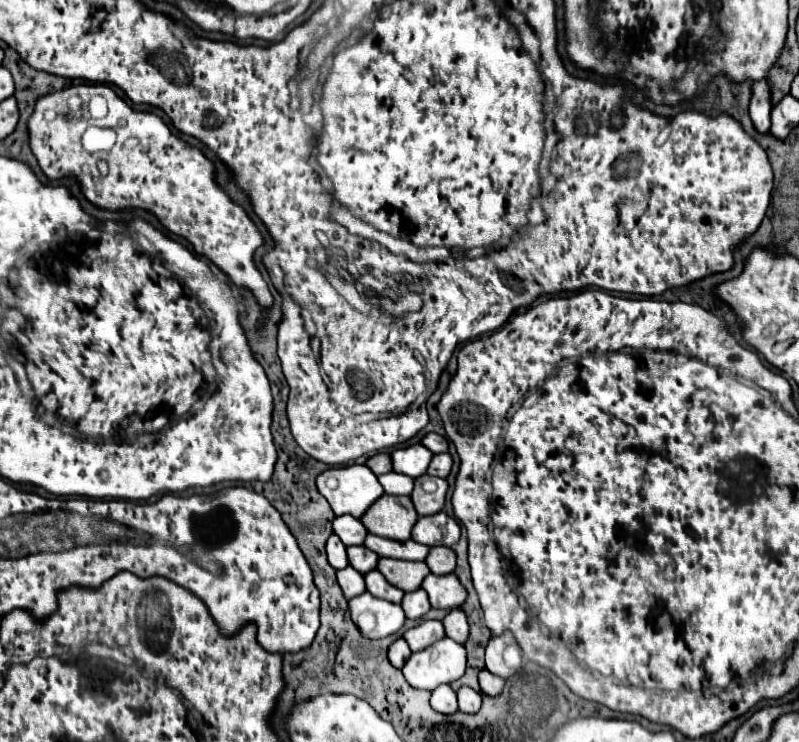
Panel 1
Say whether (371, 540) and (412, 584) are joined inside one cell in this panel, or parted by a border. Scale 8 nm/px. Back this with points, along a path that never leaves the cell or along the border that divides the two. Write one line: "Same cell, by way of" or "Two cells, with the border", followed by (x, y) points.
Two cells, with the border (381, 558), (385, 557), (410, 561), (425, 561)

